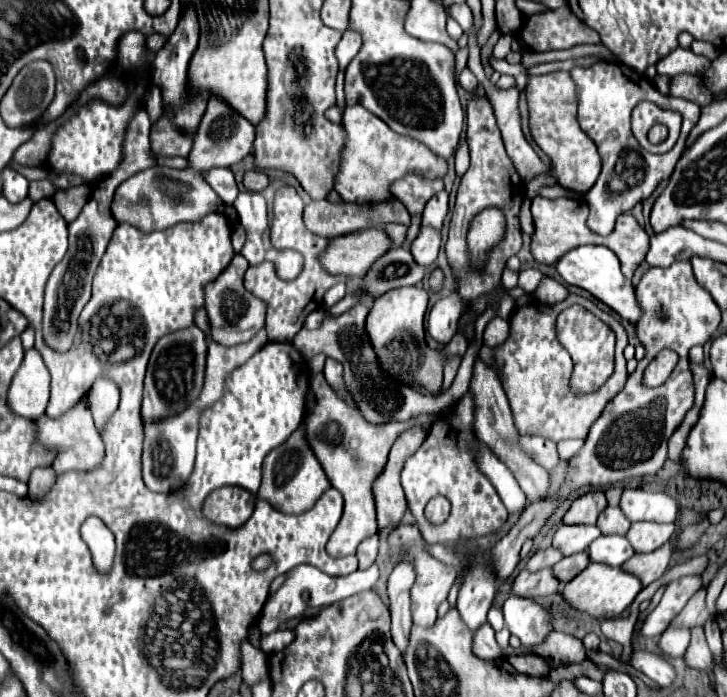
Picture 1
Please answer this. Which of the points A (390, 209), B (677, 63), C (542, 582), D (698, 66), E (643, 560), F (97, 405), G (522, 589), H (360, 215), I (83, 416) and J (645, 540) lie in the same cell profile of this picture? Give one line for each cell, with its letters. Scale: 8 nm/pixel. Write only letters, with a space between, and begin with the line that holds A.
A H
B D
C G
E
F
I
J

